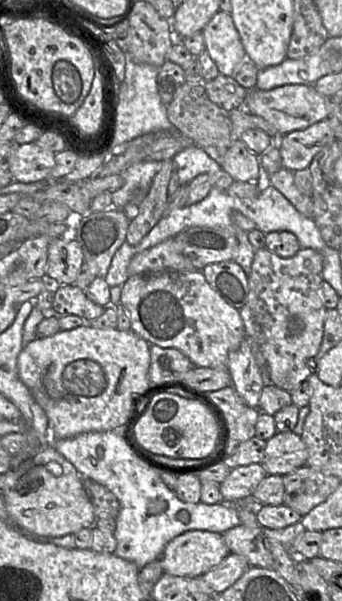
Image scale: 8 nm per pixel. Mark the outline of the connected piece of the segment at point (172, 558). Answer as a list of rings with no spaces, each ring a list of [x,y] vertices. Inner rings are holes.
[[[190,530],[172,539],[159,559],[166,574],[200,577],[220,564],[229,554],[222,534]]]

